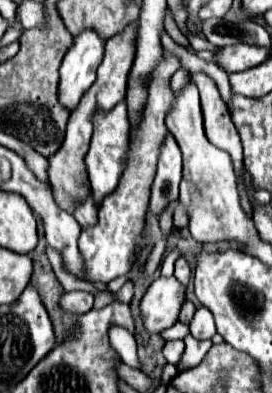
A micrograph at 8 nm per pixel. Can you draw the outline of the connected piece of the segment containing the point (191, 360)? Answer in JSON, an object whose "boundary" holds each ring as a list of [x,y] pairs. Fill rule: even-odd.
{"boundary":[[[187,334],[183,338],[183,342],[185,342],[185,354],[181,358],[179,370],[187,370],[191,366],[197,366],[205,358],[207,350],[211,348],[211,340],[197,340],[191,334]]]}

